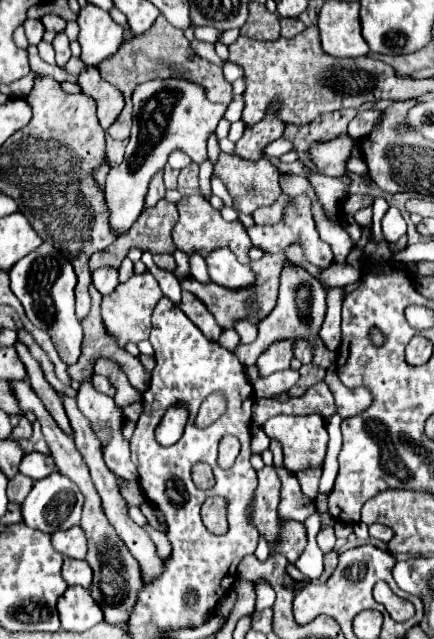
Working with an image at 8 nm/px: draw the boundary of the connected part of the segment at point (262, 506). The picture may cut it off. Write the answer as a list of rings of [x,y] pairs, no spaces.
[[[264,466],[262,470],[258,470],[258,488],[252,498],[251,523],[272,546],[272,550],[280,552],[282,556],[286,556],[294,564],[306,548],[306,528],[302,522],[282,520],[278,514],[278,504],[280,504],[280,480],[278,480],[276,470],[272,466]]]

